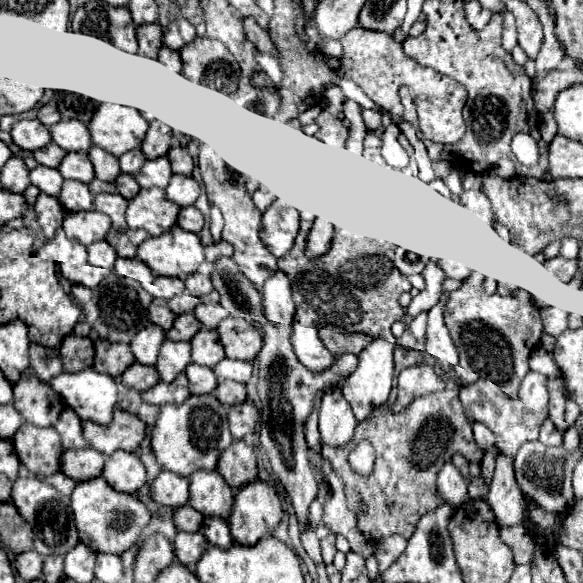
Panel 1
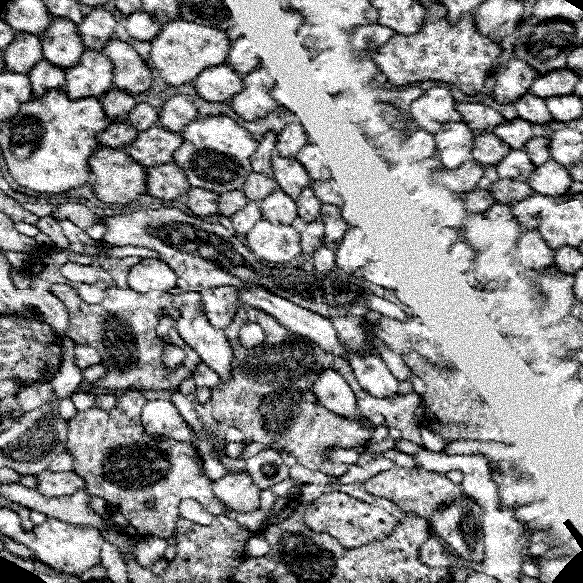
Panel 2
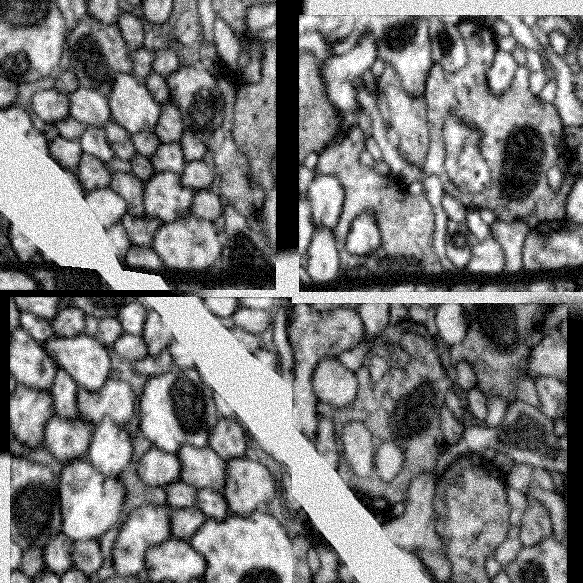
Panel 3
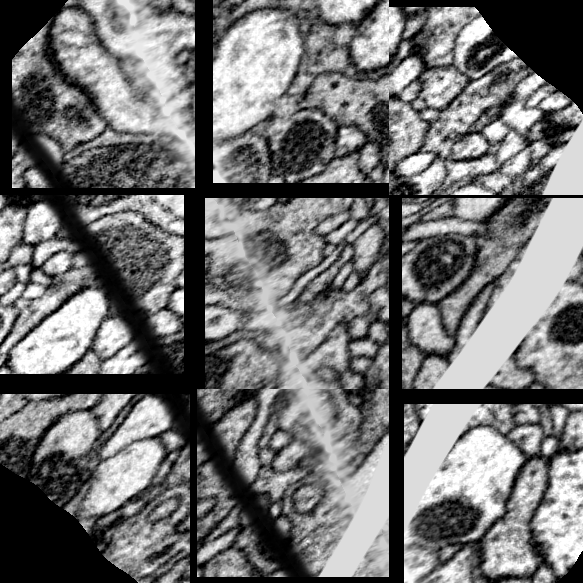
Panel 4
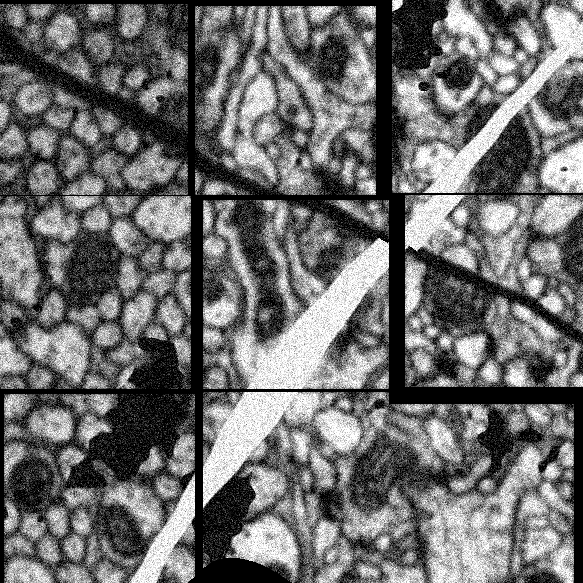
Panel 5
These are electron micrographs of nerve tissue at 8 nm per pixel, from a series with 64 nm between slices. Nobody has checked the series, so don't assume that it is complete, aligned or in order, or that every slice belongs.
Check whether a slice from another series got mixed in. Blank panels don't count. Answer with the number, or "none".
4

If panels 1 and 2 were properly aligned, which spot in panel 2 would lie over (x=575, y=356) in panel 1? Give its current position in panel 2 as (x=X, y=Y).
(x=79, y=545)

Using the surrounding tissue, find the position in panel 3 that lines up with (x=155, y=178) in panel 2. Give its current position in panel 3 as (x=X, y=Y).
(x=232, y=453)

